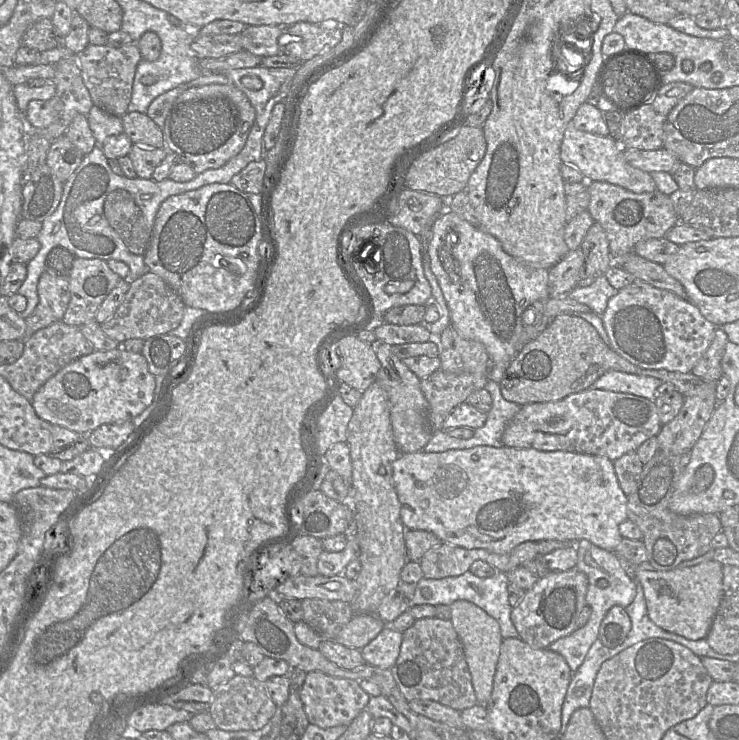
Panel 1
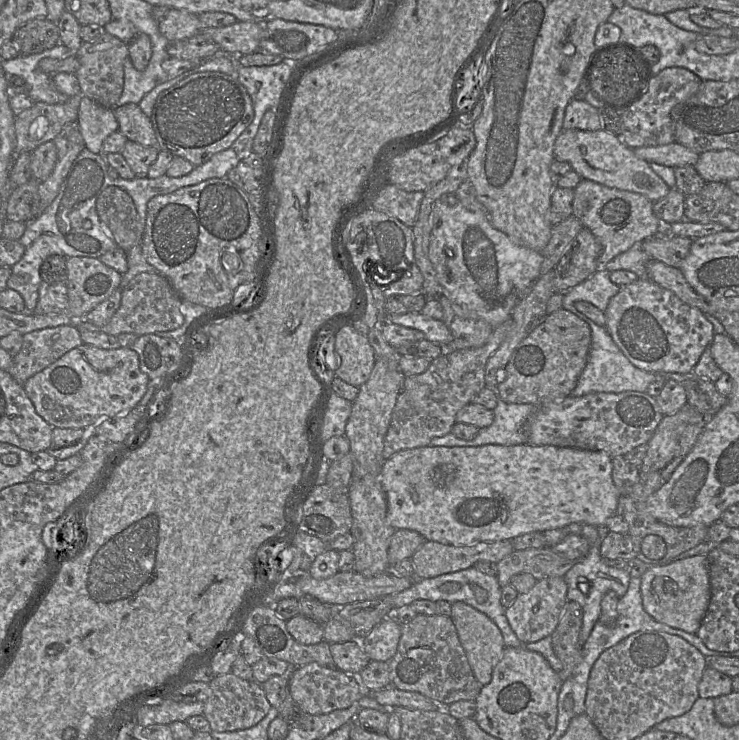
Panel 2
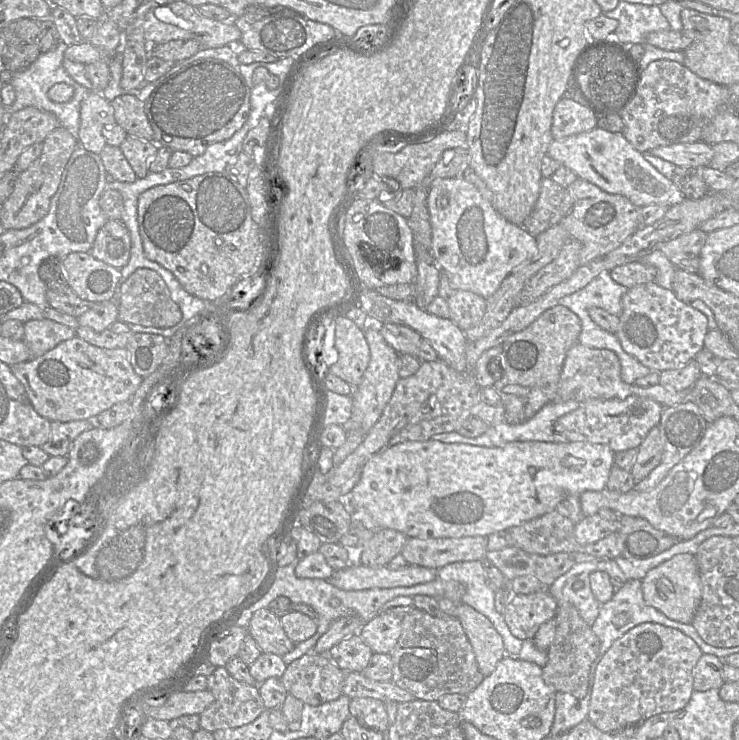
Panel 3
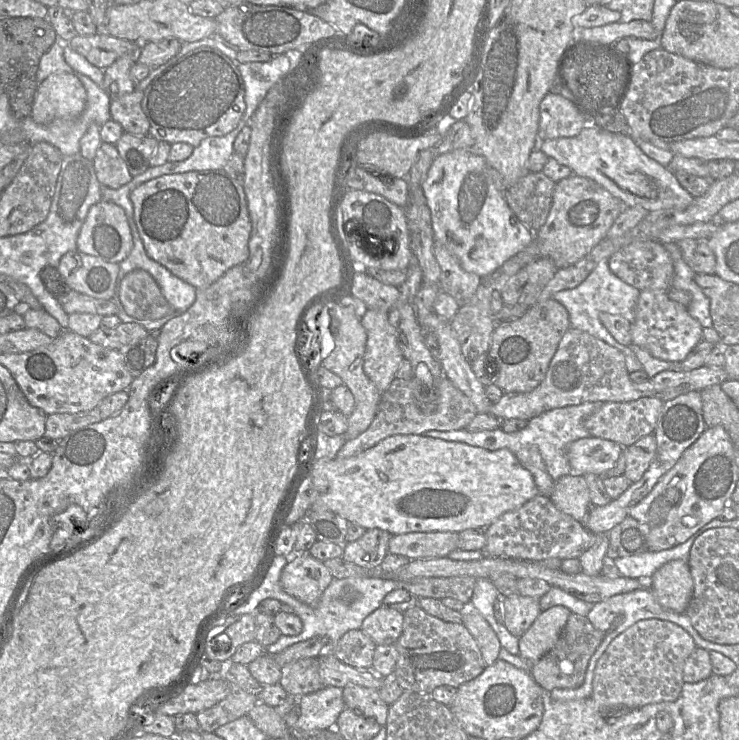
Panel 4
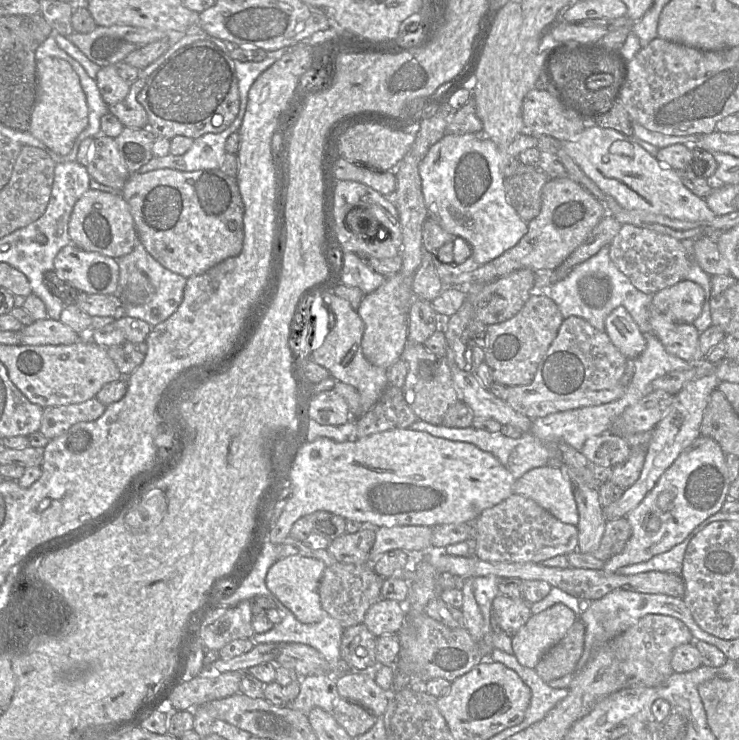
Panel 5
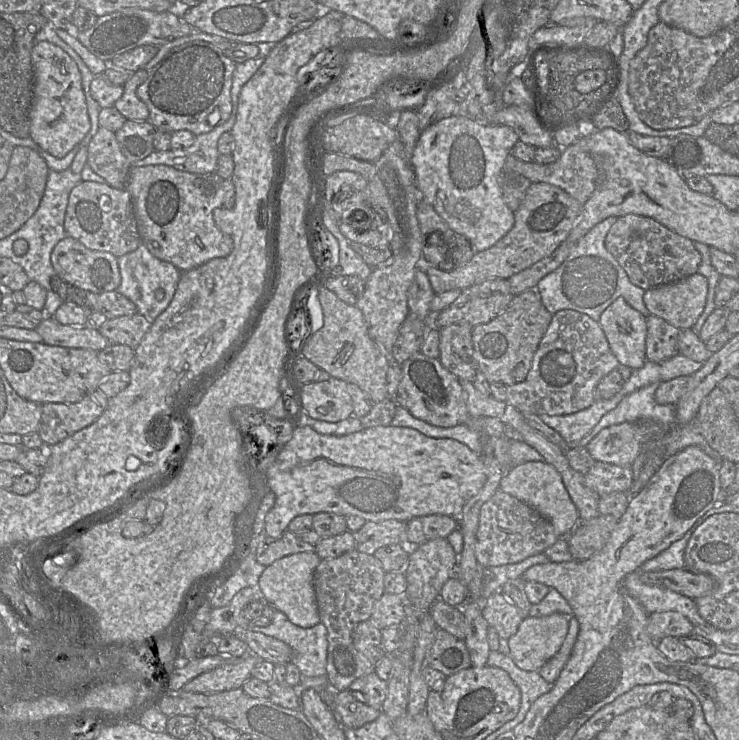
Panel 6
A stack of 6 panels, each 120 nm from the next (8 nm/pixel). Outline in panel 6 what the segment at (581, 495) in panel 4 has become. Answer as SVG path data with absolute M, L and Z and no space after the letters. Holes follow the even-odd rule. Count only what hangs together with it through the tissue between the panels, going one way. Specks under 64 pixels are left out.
M528 461L510 467L501 478L499 490L536 509L551 522L560 538L567 538L579 523L578 511L564 486L561 475L546 461Z

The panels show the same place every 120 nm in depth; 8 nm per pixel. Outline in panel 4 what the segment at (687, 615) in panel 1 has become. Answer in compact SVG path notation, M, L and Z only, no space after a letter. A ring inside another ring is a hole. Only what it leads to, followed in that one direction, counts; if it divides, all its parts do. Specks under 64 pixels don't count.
M676 559L665 563L645 582L664 608L686 613L694 591L688 560Z

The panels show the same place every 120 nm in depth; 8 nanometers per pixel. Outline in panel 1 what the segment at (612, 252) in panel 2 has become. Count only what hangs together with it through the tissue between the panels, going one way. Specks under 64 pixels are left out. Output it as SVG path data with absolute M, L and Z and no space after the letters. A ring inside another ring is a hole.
M604 181L587 182L586 190L590 195L587 211L595 223L605 230L614 263L633 252L638 243L665 237L666 233L680 222L669 196L659 190L637 194Z

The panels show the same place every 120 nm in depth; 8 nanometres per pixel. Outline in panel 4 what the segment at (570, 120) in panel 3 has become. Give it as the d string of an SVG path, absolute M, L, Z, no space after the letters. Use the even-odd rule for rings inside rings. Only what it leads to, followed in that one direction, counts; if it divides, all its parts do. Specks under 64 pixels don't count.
M548 93L539 107L539 142L577 136L591 120L575 103L561 95Z

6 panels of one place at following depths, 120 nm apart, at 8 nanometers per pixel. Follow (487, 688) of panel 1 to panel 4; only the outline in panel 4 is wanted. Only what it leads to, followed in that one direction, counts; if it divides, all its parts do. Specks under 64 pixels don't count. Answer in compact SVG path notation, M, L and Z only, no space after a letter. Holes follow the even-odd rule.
M471 608L462 613L462 624L476 640L486 666L494 664L501 644L492 627L480 613Z

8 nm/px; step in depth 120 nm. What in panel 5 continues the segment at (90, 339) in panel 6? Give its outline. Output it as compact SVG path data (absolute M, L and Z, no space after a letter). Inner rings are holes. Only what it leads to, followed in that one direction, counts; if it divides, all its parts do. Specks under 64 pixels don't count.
M36 320L21 330L21 345L70 345L81 341L80 334L60 320Z

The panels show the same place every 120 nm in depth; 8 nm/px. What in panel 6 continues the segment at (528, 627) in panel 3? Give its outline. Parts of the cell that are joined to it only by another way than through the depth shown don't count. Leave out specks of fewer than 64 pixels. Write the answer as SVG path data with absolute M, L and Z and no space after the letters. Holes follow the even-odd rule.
M500 591L491 594L482 604L482 616L500 638L509 639L524 619L519 609Z

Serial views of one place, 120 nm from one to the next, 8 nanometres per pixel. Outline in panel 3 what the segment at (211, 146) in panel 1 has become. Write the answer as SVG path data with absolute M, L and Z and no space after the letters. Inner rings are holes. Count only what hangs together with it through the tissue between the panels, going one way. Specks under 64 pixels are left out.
M190 57L175 63L165 75L152 83L155 83L155 89L144 102L145 114L154 132L154 143L172 152L181 151L192 157L200 156L209 145L231 138L244 125L250 114L250 88L239 68L222 60L194 60Z

